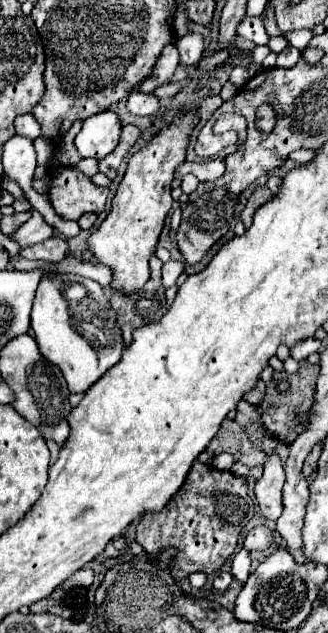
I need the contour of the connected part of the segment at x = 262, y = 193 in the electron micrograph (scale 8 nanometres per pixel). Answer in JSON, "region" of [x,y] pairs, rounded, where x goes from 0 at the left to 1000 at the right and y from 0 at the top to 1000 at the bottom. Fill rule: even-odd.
{"region":[[[790,295],[790,299],[777,299],[777,302],[765,305],[765,311],[753,314],[753,324],[747,324],[741,336],[735,336],[735,349],[741,349],[741,355],[747,355],[753,362],[765,359],[765,349],[771,349],[777,333],[784,333],[796,324],[808,324],[814,318],[826,318],[832,311],[838,311],[832,302],[814,299],[814,295]]]}

